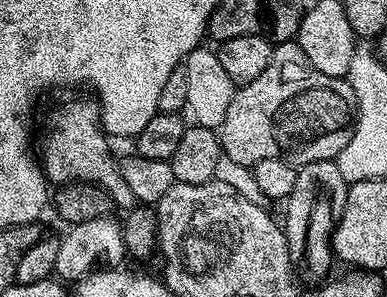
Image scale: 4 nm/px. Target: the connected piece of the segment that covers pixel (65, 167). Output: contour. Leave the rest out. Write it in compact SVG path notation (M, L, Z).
M79 96L76 100L67 100L44 118L43 141L37 144L37 156L41 161L43 175L55 186L79 181L103 189L111 196L116 209L133 208L137 202L133 198L133 190L129 190L129 186L125 186L125 178L121 178L116 157L111 157L112 141L103 131L99 101L90 99Z

